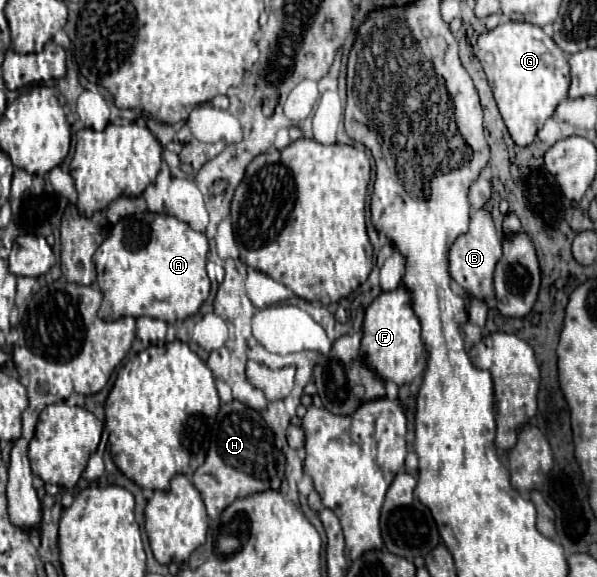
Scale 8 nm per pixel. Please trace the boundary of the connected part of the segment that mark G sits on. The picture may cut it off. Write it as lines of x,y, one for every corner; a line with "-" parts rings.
507,21
479,35
477,59
483,65
509,135
521,147
533,143
545,119
549,119
555,107
563,99
567,99
569,63
565,53
549,35
545,35
541,27
531,23

